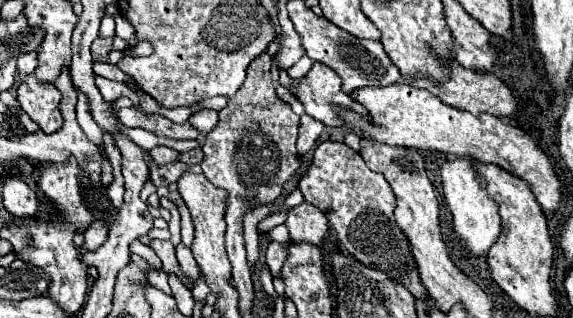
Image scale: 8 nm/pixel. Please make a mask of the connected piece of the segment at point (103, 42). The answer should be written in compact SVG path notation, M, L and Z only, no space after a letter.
M97 37L91 45L91 55L95 61L107 61L107 53L111 51L111 39Z

